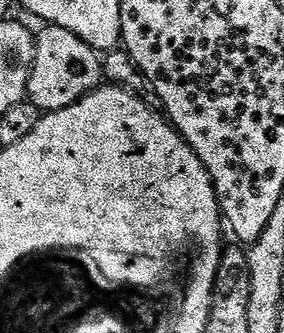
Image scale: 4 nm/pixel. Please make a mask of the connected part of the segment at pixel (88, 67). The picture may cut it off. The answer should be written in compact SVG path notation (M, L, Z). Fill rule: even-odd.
M56 24L40 28L43 29L38 29L35 38L35 57L27 83L26 99L46 114L65 110L65 106L73 106L100 87L104 83L103 62L100 53L77 38L77 34Z

